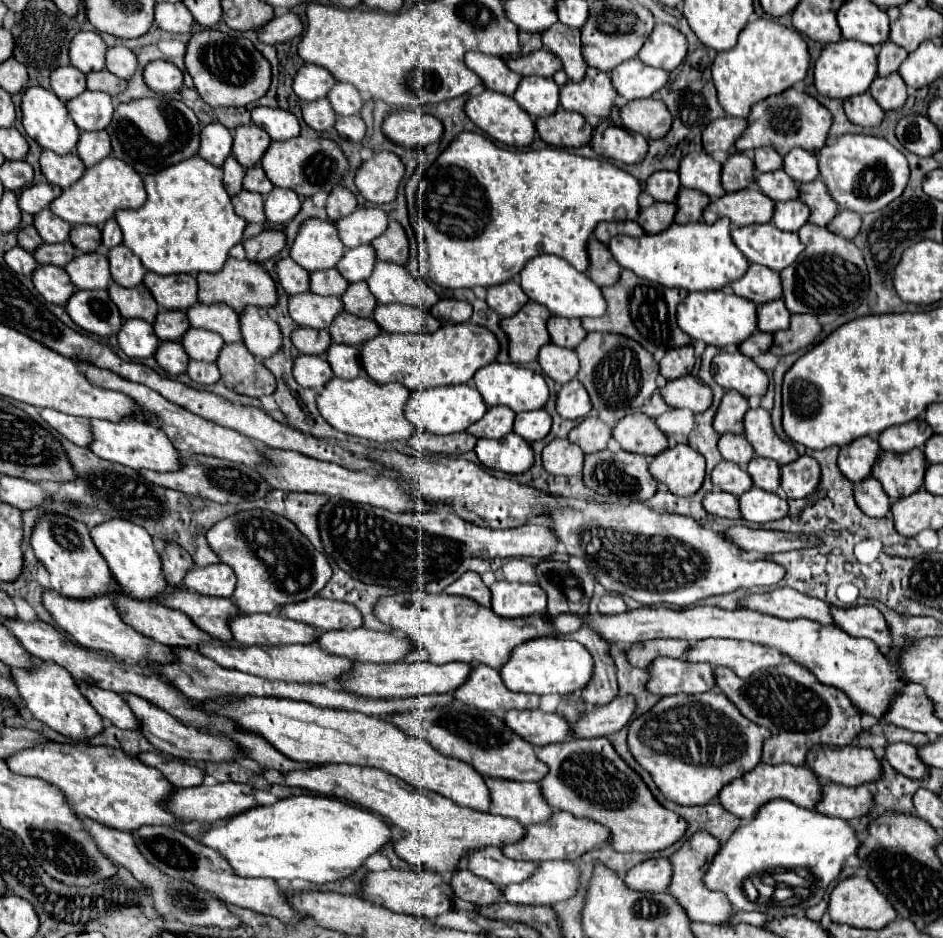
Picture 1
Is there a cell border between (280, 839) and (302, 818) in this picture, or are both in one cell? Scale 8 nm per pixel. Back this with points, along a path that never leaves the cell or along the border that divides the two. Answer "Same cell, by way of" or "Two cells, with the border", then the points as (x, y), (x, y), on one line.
Same cell, by way of (301, 842)

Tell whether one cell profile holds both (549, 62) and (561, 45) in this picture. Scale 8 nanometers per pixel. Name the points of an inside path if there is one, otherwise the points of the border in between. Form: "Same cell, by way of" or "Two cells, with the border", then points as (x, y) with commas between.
Two cells, with the border (544, 47), (548, 48), (549, 52), (555, 53), (562, 60), (564, 70)

